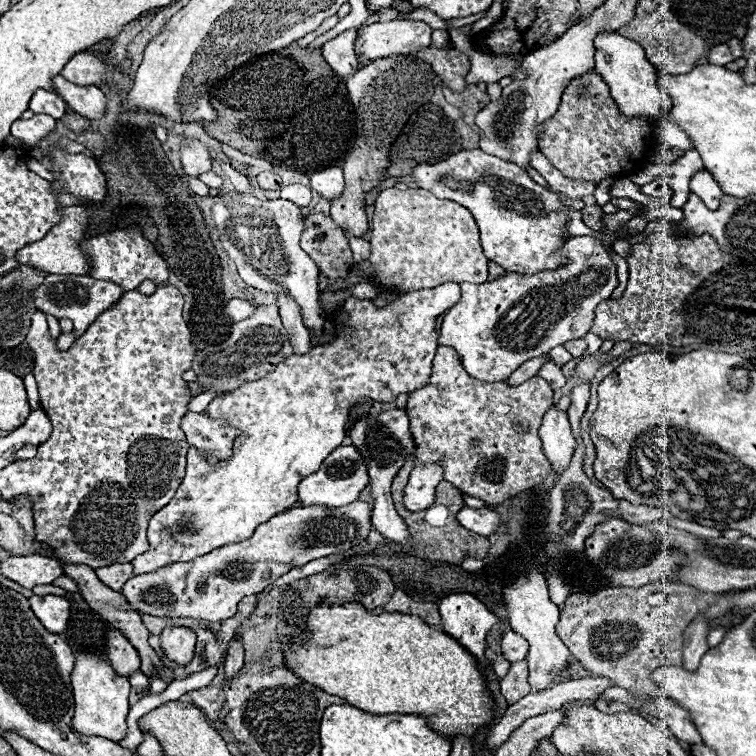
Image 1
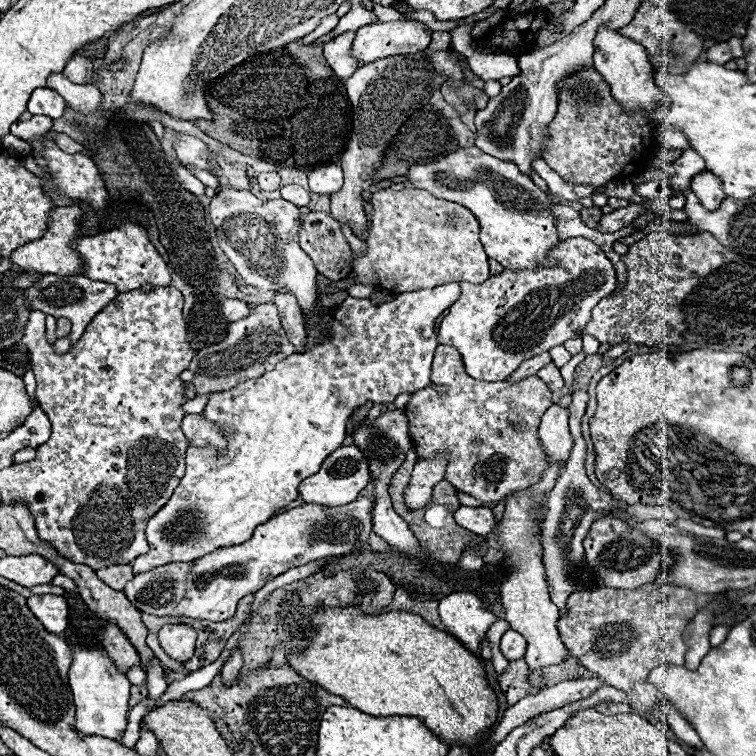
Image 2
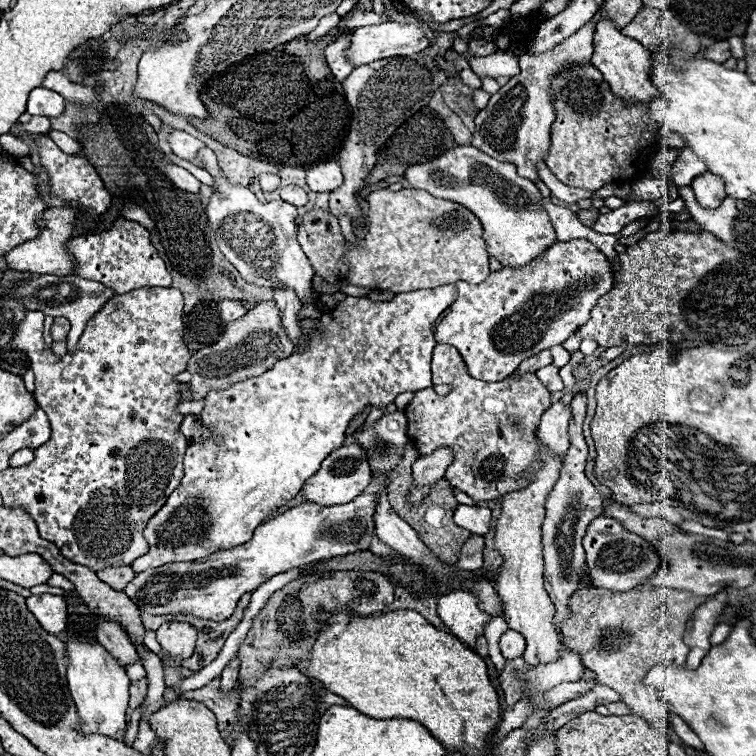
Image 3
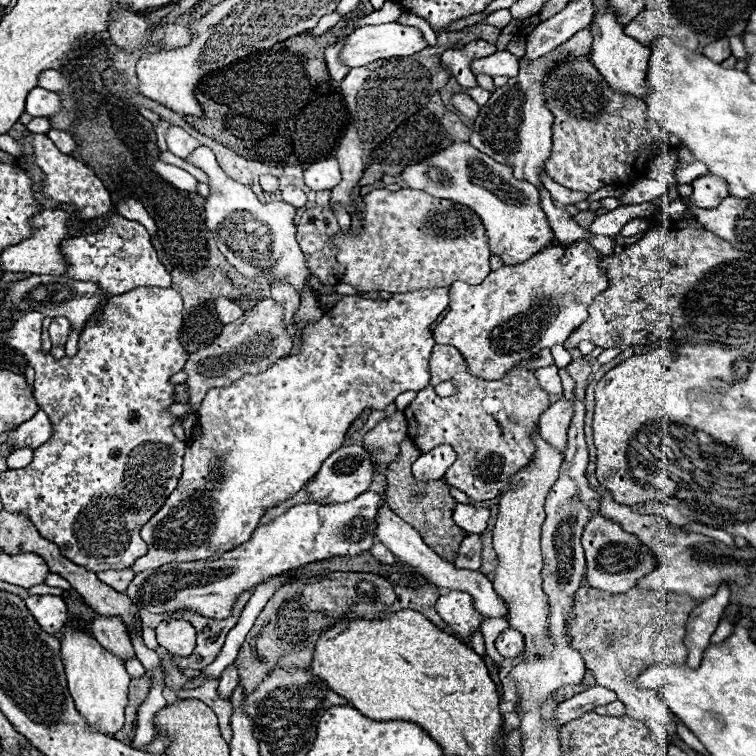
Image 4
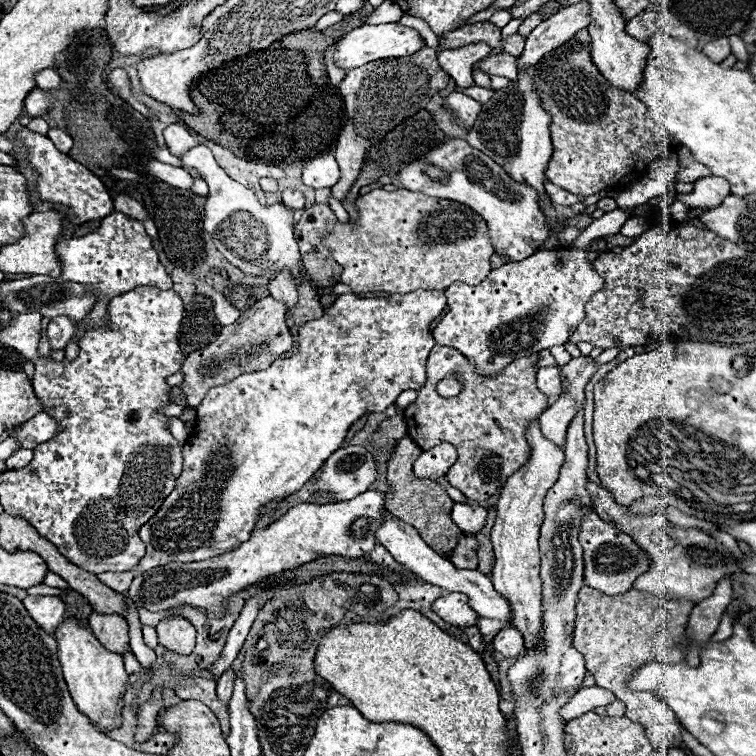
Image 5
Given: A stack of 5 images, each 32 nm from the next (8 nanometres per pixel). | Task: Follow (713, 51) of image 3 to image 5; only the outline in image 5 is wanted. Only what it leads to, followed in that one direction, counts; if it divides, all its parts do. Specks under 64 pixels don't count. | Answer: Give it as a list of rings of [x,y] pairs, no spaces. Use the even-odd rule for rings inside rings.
[[[718,38],[718,40],[712,40],[708,42],[702,52],[712,60],[712,62],[722,62],[726,56],[730,56],[730,44],[728,44],[728,38]]]

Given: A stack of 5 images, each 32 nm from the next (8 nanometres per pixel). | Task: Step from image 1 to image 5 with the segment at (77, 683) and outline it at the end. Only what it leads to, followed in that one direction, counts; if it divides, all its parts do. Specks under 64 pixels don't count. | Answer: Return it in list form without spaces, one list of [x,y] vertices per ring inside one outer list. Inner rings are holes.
[[[68,616],[56,628],[54,638],[58,642],[58,660],[62,664],[62,674],[68,684],[68,690],[82,714],[86,714],[94,724],[106,728],[120,726],[120,708],[122,708],[122,692],[128,682],[128,674],[124,670],[122,656],[104,648],[94,632],[78,618]]]

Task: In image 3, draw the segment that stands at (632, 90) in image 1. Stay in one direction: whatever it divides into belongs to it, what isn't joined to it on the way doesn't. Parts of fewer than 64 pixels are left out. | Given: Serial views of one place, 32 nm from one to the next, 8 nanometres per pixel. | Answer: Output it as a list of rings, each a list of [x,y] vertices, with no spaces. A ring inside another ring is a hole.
[[[604,18],[594,28],[594,54],[592,64],[610,84],[612,92],[624,100],[636,100],[648,104],[656,94],[654,84],[650,82],[650,52],[640,42],[624,36],[618,26],[610,18]]]

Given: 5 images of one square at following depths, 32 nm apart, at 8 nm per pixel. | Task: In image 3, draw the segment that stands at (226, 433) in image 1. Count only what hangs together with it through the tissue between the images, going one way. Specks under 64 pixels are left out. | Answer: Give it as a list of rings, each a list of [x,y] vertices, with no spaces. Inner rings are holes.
[[[188,414],[188,416],[184,416],[184,420],[182,420],[182,434],[190,440],[190,442],[202,442],[204,440],[204,436],[208,438],[208,430],[206,430],[206,426],[200,422],[200,416],[196,416],[196,414]]]

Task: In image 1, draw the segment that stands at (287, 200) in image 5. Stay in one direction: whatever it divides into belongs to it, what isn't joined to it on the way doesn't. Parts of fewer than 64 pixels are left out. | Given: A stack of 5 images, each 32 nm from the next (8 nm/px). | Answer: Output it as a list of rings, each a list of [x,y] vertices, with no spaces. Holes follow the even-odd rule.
[[[288,184],[288,186],[282,186],[280,198],[292,200],[292,202],[298,204],[300,208],[304,208],[304,206],[310,206],[312,192],[310,192],[308,186],[302,186],[302,184]]]

